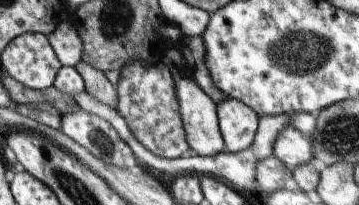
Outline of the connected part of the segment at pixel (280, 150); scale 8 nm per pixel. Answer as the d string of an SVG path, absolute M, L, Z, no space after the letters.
M291 125L281 128L276 135L272 155L290 170L305 162L313 162L311 140Z

